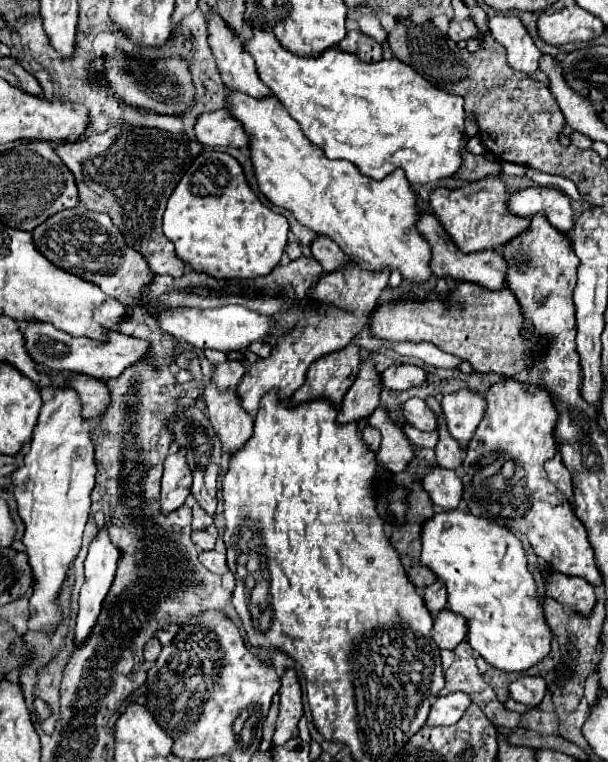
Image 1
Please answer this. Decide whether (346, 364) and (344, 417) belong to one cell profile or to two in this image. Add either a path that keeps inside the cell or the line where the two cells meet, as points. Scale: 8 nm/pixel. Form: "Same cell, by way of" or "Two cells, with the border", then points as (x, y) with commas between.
Two cells, with the border (338, 409), (348, 389), (354, 384), (360, 372), (360, 365), (363, 359)

